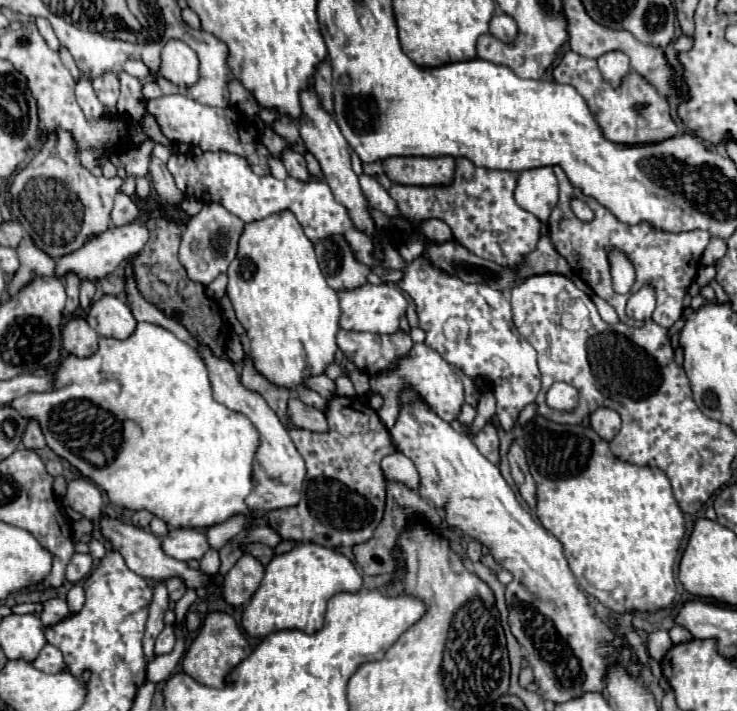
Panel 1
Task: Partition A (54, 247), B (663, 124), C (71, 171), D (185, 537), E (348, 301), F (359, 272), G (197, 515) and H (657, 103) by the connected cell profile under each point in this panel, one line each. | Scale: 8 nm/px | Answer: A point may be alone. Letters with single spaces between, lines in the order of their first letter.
A C
B H
D
E
F
G

